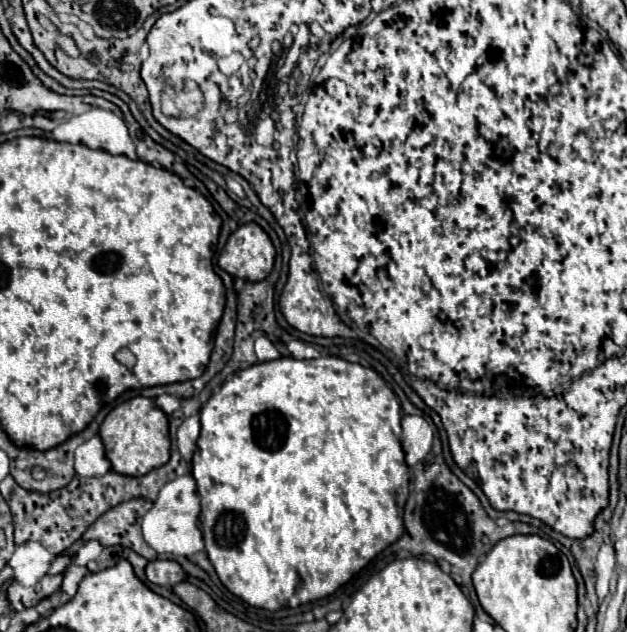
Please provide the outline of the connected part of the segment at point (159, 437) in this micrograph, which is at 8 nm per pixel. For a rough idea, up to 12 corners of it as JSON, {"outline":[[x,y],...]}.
{"outline":[[133,397],[103,421],[111,469],[139,477],[169,461],[167,415]]}

